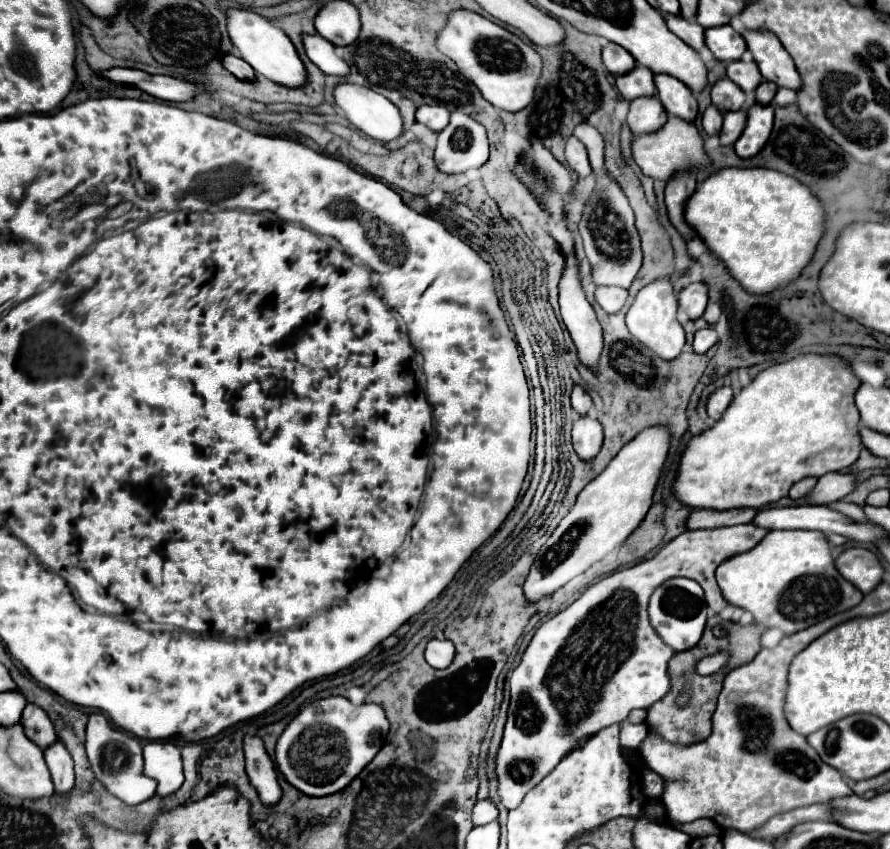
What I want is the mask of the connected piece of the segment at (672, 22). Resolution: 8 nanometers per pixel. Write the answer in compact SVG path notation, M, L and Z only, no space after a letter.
M667 16L667 26L693 50L699 52L705 46L705 40L703 40L705 28L701 28L695 20L683 20L681 16Z

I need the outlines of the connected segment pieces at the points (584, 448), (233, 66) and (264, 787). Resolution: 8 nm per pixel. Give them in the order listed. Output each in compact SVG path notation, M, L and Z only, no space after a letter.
M589 414L577 416L573 422L573 448L583 460L591 460L603 444L601 422Z
M227 54L223 56L223 66L233 72L239 80L253 80L255 78L255 72L253 68L249 68L249 64L245 64L245 60L233 56L233 54Z
M245 736L243 738L245 750L245 772L251 784L257 788L263 804L277 804L281 800L281 788L277 782L277 772L273 760L265 752L263 740L259 736Z

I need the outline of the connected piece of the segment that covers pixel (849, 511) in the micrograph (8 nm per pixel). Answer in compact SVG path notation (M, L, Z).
M831 502L829 508L835 510L835 512L845 514L853 522L859 522L859 524L867 524L869 522L869 518L865 516L865 512L863 512L863 508L859 504L851 504L851 502Z

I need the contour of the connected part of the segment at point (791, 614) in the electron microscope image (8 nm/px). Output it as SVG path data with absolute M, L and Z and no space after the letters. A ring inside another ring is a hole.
M813 530L767 532L755 550L717 568L717 584L729 604L749 610L763 628L781 628L785 634L813 626L863 600L863 594L837 572L827 534Z

